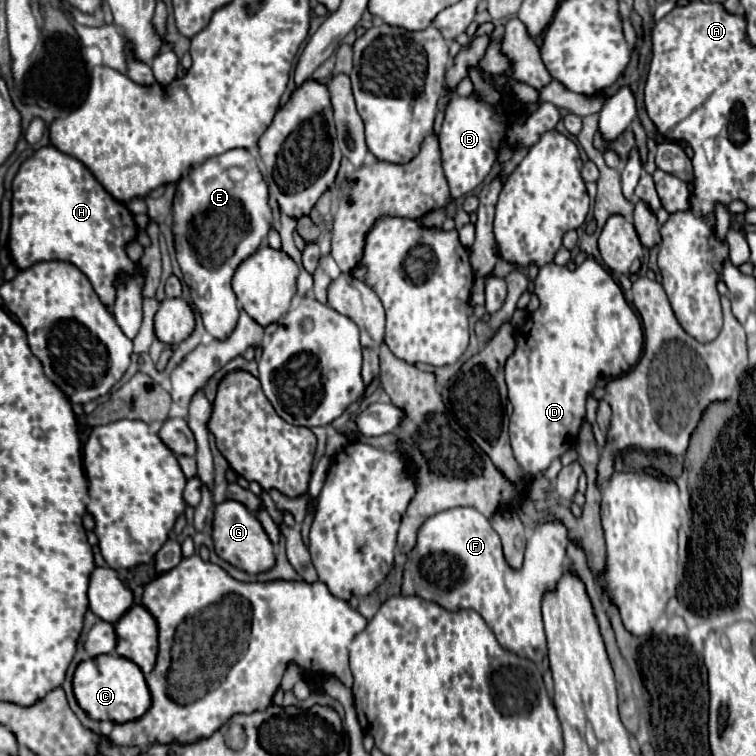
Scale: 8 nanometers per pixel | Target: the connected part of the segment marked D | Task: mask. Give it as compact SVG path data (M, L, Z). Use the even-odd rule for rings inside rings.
M586 259L574 271L556 263L542 265L536 277L536 295L540 297L540 309L534 313L536 327L532 319L528 319L518 329L514 353L506 359L504 367L508 399L514 409L508 429L510 443L520 469L528 475L544 473L556 457L562 457L570 447L574 447L582 423L586 421L586 401L596 387L598 375L604 373L608 377L618 377L630 371L642 353L640 319L626 303L622 289L610 273L594 259ZM548 311L554 313L552 319L546 315Z

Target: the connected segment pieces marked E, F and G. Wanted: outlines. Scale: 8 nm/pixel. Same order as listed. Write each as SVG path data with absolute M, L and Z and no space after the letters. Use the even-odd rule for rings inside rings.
M230 149L222 155L210 157L202 165L190 169L176 185L174 209L172 209L172 235L176 247L176 259L184 275L184 283L192 287L192 303L196 305L206 331L212 337L224 339L238 321L236 295L232 291L232 275L236 267L252 257L266 241L274 225L272 207L268 203L268 185L258 157L248 149Z
M454 507L442 511L420 527L418 543L404 565L402 595L418 595L448 611L472 609L488 623L502 647L540 663L546 657L542 595L558 583L566 569L568 531L562 521L554 519L539 525L532 538L526 544L523 566L514 571L504 559L498 533L478 509Z
M226 499L222 503L214 505L214 515L212 515L212 539L214 539L214 549L218 557L224 561L232 563L234 567L246 571L246 573L262 573L268 571L274 565L274 549L272 543L262 529L260 521L256 519L254 513L250 513L242 503L234 499Z

